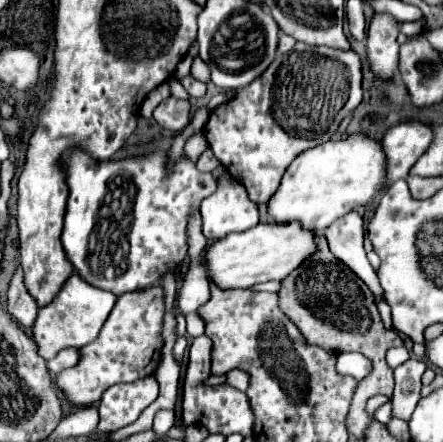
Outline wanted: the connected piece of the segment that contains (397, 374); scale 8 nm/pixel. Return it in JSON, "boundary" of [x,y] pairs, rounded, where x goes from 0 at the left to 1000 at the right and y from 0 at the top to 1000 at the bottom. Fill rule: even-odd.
{"boundary":[[[926,810],[921,819],[903,824],[889,837],[889,860],[894,860],[894,878],[889,891],[880,900],[885,910],[885,928],[894,946],[907,950],[926,950],[926,937],[935,932],[935,919],[944,910],[948,896],[948,878],[953,878],[953,846],[962,837],[962,819],[944,814],[944,810]]]}

